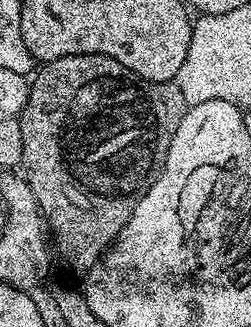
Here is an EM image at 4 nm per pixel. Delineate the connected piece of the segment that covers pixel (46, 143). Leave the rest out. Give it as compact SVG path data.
M71 54L62 56L53 62L43 63L35 71L28 87L28 99L19 114L20 127L22 128L22 177L34 192L34 200L40 206L40 212L47 229L56 237L56 246L60 254L76 270L87 272L100 261L105 250L115 242L116 237L126 228L138 200L146 196L146 192L154 184L164 166L166 156L170 152L170 144L174 140L174 132L178 132L178 124L182 124L184 113L188 111L189 104L182 96L182 88L173 80L170 82L151 82L139 78L130 68L118 64L110 56L101 54Z

